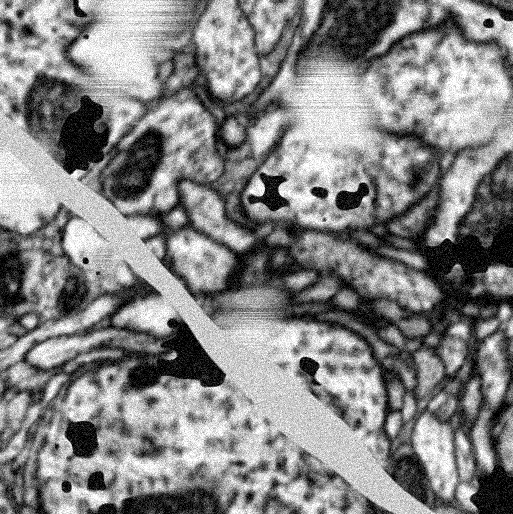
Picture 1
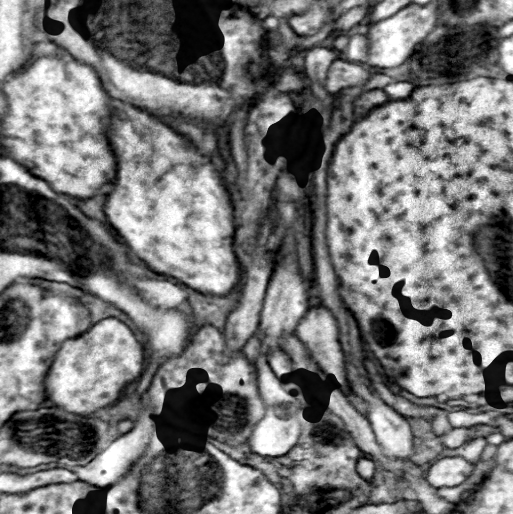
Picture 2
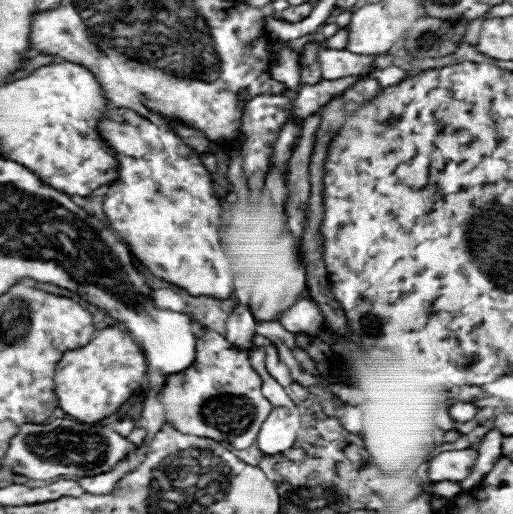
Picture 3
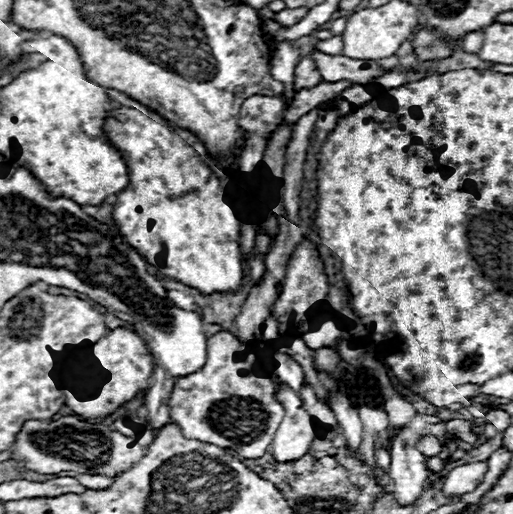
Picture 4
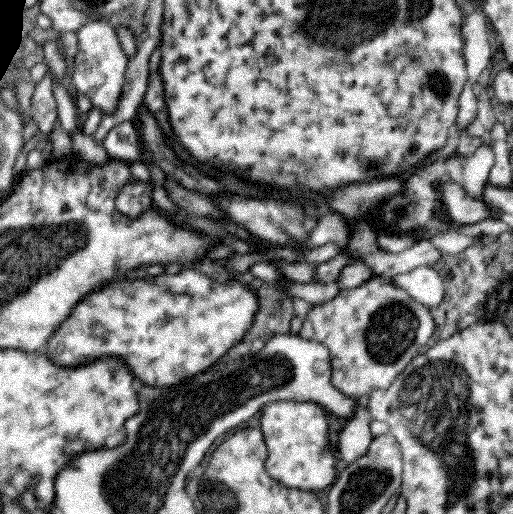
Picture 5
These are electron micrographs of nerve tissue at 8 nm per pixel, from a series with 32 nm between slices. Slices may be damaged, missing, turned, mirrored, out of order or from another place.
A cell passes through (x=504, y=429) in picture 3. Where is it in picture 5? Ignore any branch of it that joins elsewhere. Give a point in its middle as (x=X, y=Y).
(x=507, y=86)

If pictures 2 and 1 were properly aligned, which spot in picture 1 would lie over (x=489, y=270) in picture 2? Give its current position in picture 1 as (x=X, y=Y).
(x=166, y=498)

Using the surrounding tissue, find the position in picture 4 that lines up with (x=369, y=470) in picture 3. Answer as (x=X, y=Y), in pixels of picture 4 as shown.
(x=391, y=495)

